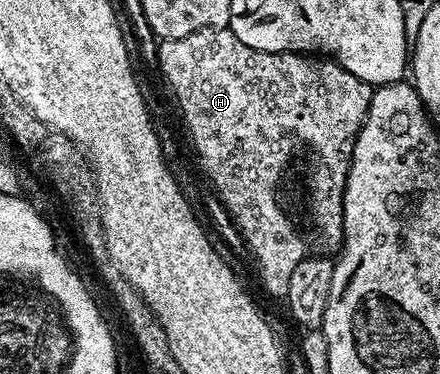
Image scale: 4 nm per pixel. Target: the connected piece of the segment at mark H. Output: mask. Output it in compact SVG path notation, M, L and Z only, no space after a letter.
M229 27L224 29L197 29L184 39L162 41L158 49L158 65L178 100L178 109L190 128L190 137L194 140L194 149L210 176L216 192L222 196L228 212L234 216L244 240L250 244L254 257L258 260L258 269L262 272L262 285L270 293L285 294L292 279L292 271L311 255L330 255L343 244L342 236L342 200L346 190L346 176L350 170L350 159L354 155L354 141L366 122L366 112L370 106L372 87L369 83L352 75L333 59L319 59L314 55L300 53L269 53L256 51L248 43L240 43Z

